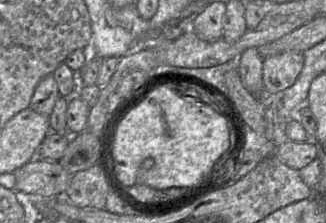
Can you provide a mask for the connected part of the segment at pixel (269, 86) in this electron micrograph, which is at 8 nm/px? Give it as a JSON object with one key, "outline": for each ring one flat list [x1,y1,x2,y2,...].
{"outline":[[284,52,263,58,264,94,276,96,290,88,304,65,304,52]]}

